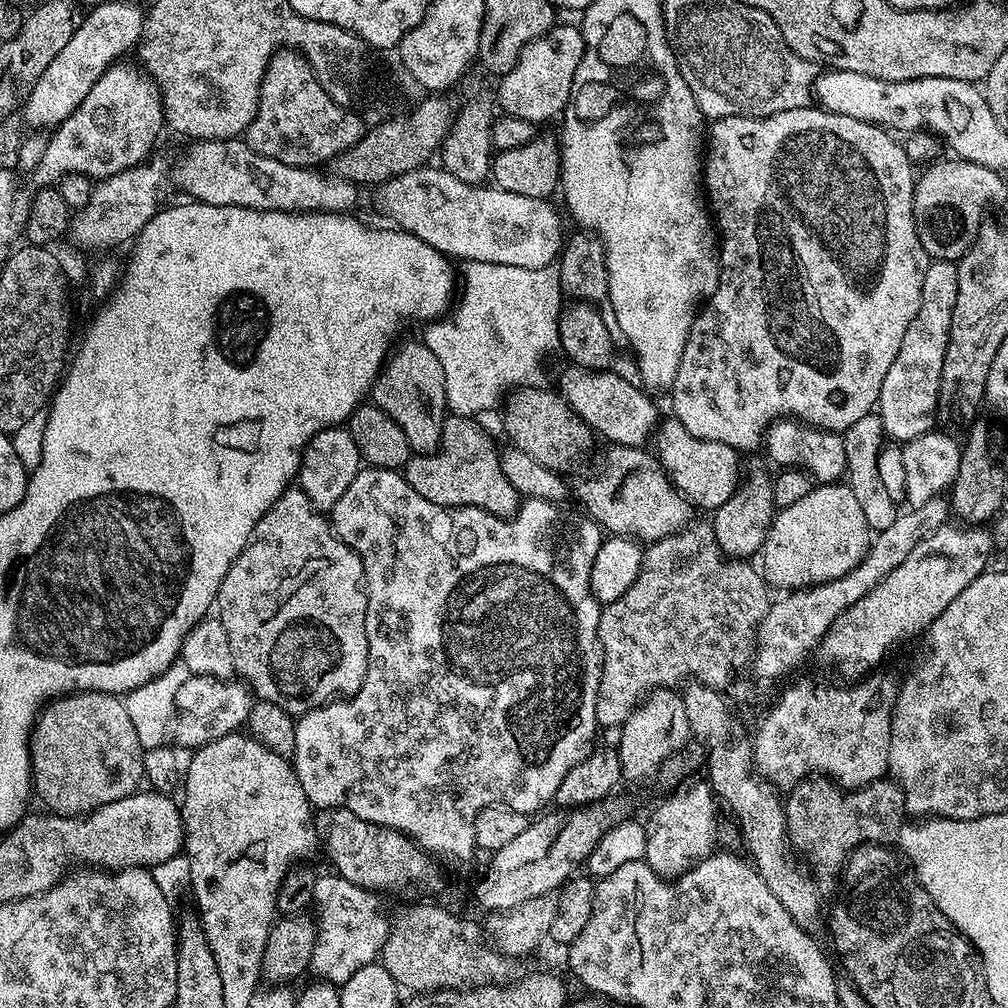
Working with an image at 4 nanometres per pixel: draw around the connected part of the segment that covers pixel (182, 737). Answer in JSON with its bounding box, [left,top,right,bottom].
[174,676,254,750]

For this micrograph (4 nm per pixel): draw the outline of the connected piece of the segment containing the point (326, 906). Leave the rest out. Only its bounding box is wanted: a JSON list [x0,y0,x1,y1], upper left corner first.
[310,874,390,986]

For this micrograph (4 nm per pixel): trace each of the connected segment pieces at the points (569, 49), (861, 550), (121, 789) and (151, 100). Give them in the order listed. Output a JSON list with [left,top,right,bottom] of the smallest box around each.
[[499,23,584,126],[762,483,870,590],[30,692,146,816],[30,62,165,188]]

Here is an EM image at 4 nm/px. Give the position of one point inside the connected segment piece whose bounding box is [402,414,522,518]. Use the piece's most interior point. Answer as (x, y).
(464, 472)

